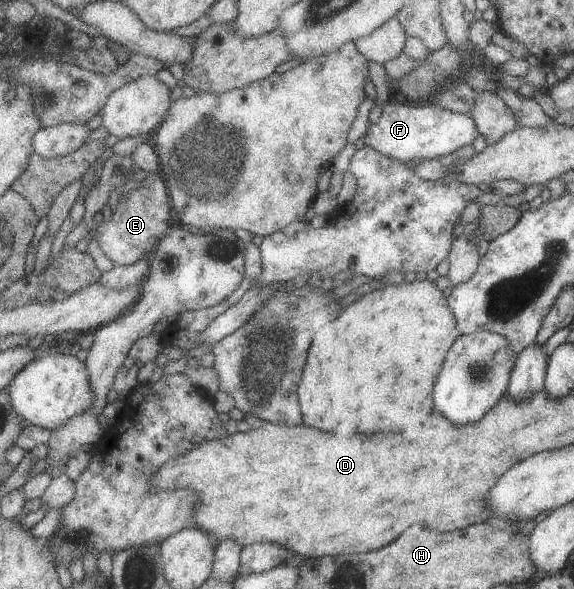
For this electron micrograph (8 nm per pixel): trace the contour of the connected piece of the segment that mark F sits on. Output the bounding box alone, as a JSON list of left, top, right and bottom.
[360,103,479,162]

